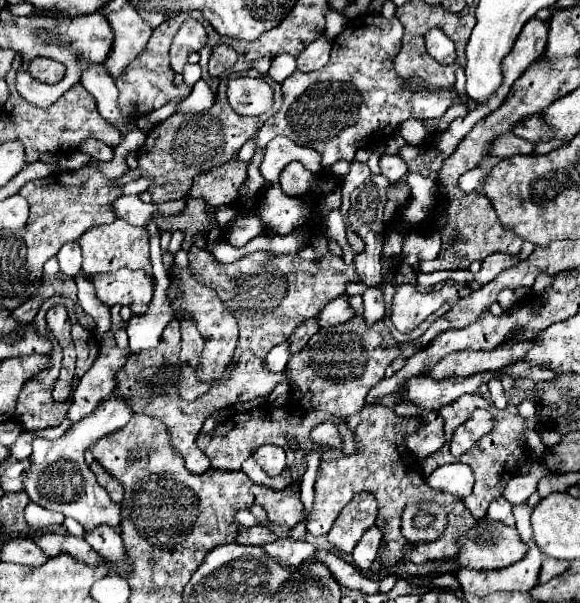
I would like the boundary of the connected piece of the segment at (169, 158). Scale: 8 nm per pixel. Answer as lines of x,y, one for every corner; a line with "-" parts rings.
225,83
219,85
219,95
213,107
207,109
205,113
173,113
147,133
147,139
139,151
139,167
143,169
145,177
155,179
155,183
149,187
153,203
159,205
183,199
197,175
221,167
233,155
237,155
241,145
255,135
255,131
263,125
263,121
279,111
283,101
283,95
279,91
275,97
275,105
269,113
261,117
241,117
233,109
229,109
223,89

